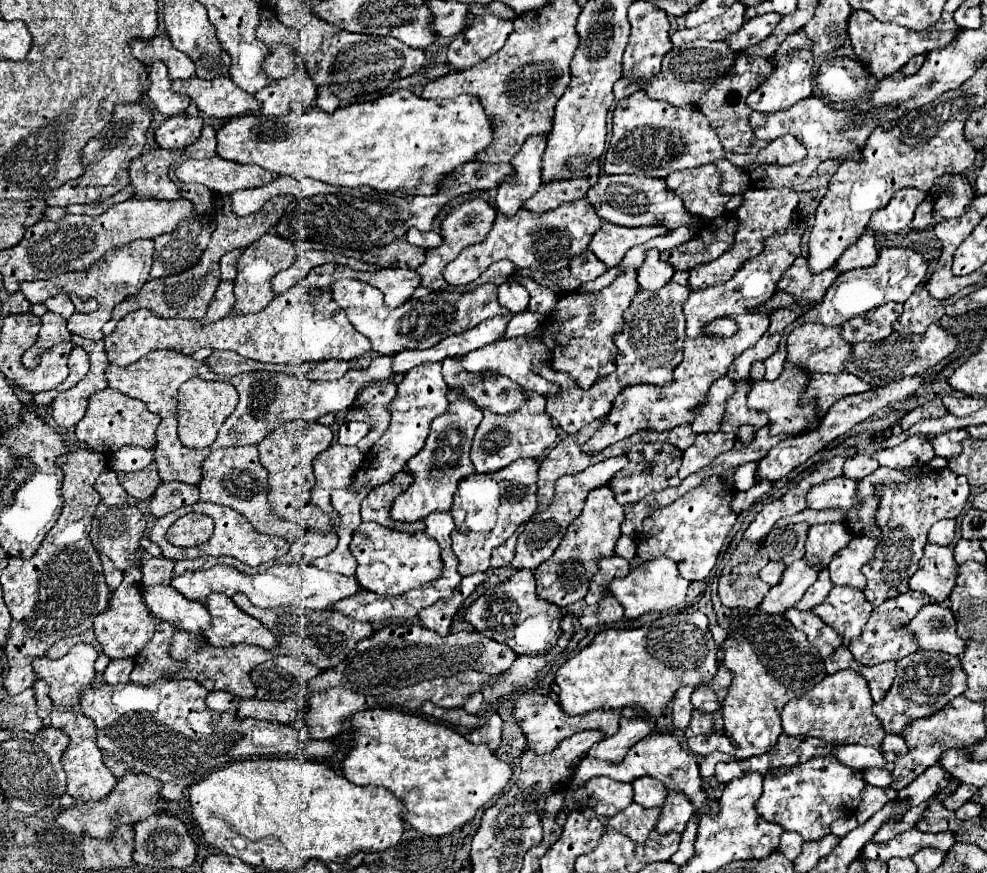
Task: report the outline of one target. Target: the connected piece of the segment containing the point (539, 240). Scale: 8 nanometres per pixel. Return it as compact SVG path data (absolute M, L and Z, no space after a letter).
M580 198L576 202L564 202L556 210L548 210L544 214L528 212L526 208L520 208L514 216L498 214L494 220L492 230L488 232L486 240L480 244L474 244L470 248L464 248L456 260L452 260L442 276L448 284L470 284L474 282L490 264L506 258L516 264L516 268L530 268L530 270L542 270L542 272L554 272L558 268L564 268L570 264L578 252L584 252L588 248L590 236L598 232L600 218L594 212L592 204L586 202L586 198Z

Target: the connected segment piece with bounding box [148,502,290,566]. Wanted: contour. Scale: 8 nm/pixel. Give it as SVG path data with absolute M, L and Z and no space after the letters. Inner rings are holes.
M198 502L190 508L180 508L178 512L172 512L172 514L166 514L164 518L158 518L158 522L154 524L150 536L148 536L152 542L156 542L160 548L162 548L162 554L170 560L182 560L182 558L200 558L200 556L232 556L248 566L260 566L260 564L266 564L270 560L276 560L280 556L284 556L290 548L288 542L284 542L282 538L278 536L270 536L270 534L260 534L254 530L254 526L242 516L238 514L236 510L230 510L228 506L220 506L220 504L212 504L212 502ZM188 512L200 512L200 514L206 514L214 520L214 532L210 536L208 542L204 542L202 546L194 546L194 548L176 548L172 546L168 540L166 540L166 530L184 514Z

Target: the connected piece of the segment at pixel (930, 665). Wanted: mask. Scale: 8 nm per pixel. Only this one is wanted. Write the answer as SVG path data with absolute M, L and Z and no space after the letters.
M918 650L914 656L906 656L896 662L896 678L886 696L872 706L872 714L882 722L886 734L900 734L910 720L930 716L944 708L954 696L964 694L966 674L962 670L960 658L946 656L944 652Z

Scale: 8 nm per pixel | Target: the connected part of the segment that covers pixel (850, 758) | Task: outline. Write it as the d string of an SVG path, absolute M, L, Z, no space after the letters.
M844 744L844 746L834 748L834 756L842 764L846 764L848 768L854 768L854 770L862 770L862 768L870 768L870 766L878 766L878 768L886 766L886 760L882 758L880 748L874 748L874 746Z

